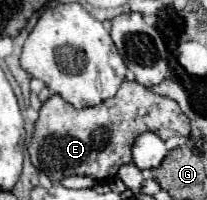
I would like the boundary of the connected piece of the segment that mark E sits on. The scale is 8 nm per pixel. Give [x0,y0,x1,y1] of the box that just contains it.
[29,81,191,183]

